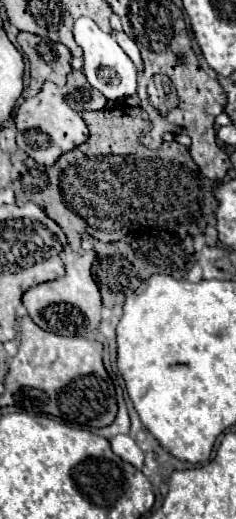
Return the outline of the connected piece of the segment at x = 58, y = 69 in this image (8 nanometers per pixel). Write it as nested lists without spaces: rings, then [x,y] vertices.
[[[19,33],[17,41],[31,63],[31,93],[37,93],[45,81],[65,87],[65,77],[73,69],[71,51],[65,45],[31,33]]]

